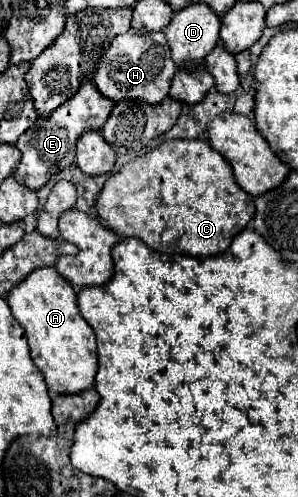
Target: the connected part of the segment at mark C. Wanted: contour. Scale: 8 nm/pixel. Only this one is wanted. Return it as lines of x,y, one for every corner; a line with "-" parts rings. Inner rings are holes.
182,139
164,141
110,175
94,207
102,225
118,237
138,237
150,249
192,257
226,251
234,235
254,217
254,197
238,187
228,161
206,141
-
164,229
176,229
178,241
162,245

